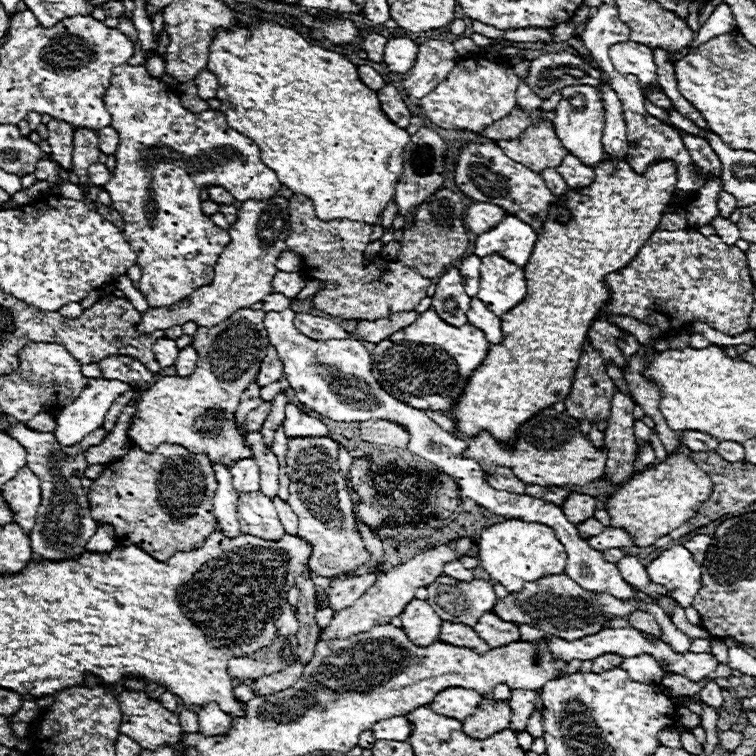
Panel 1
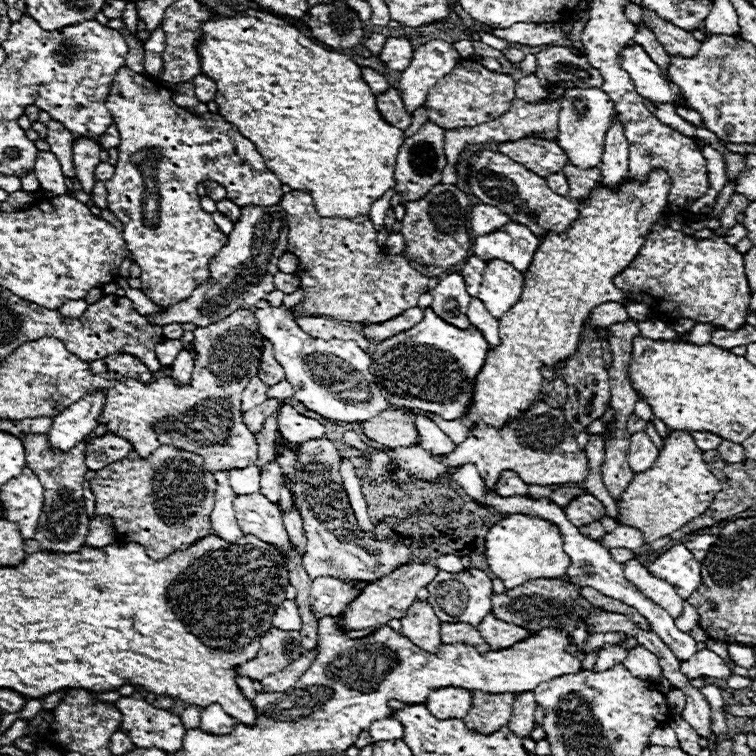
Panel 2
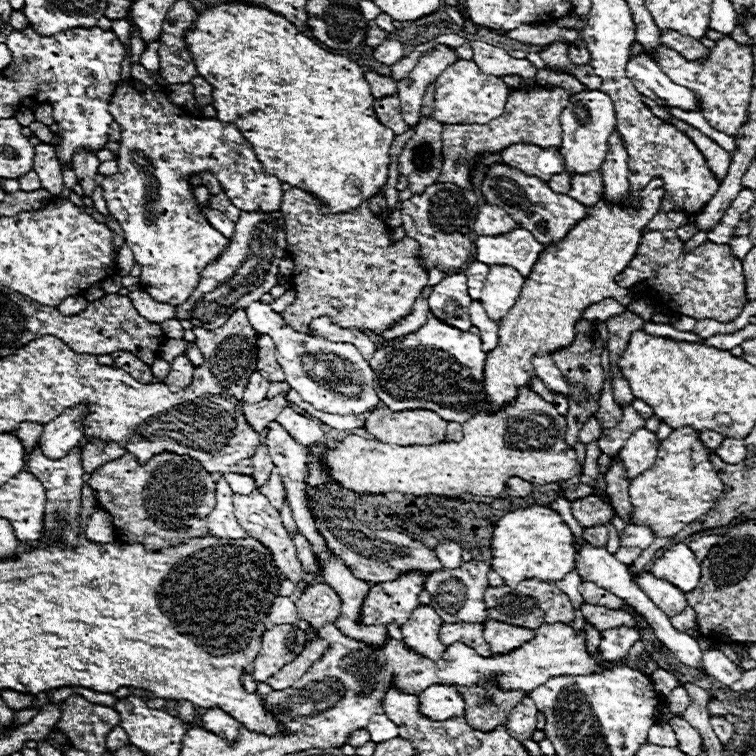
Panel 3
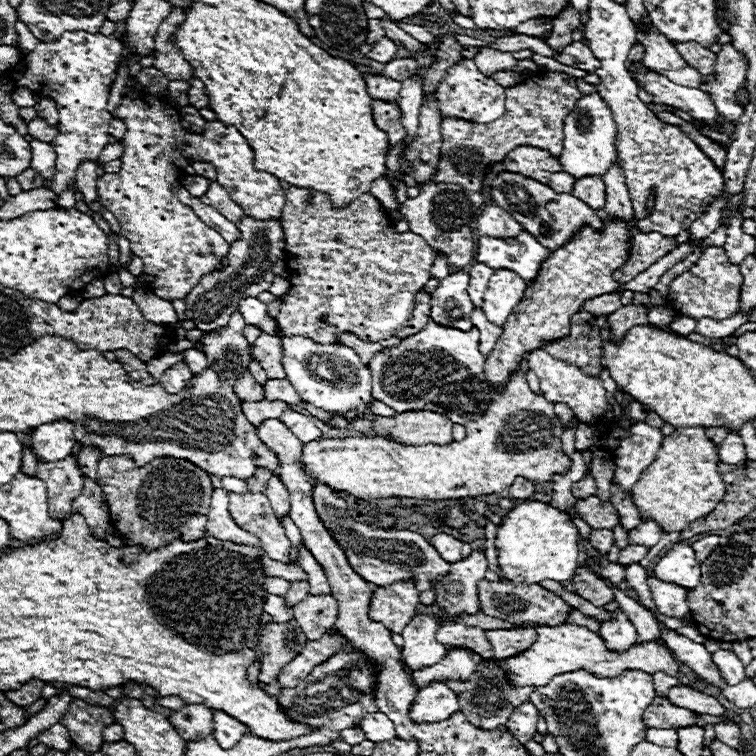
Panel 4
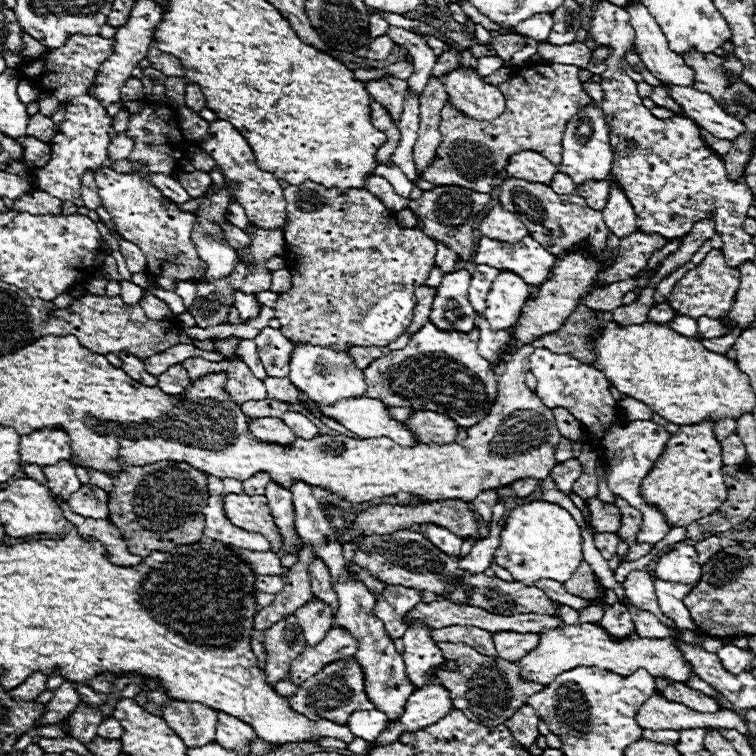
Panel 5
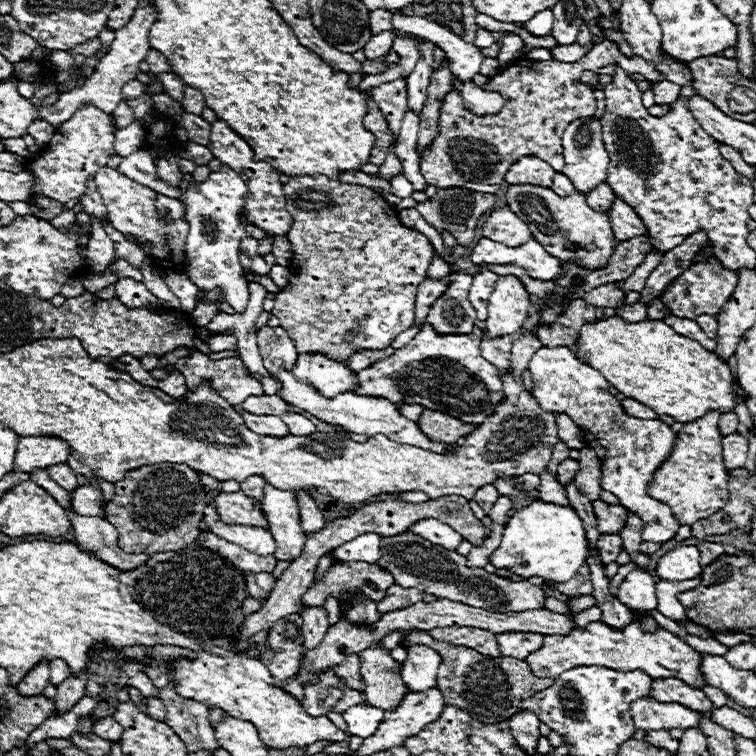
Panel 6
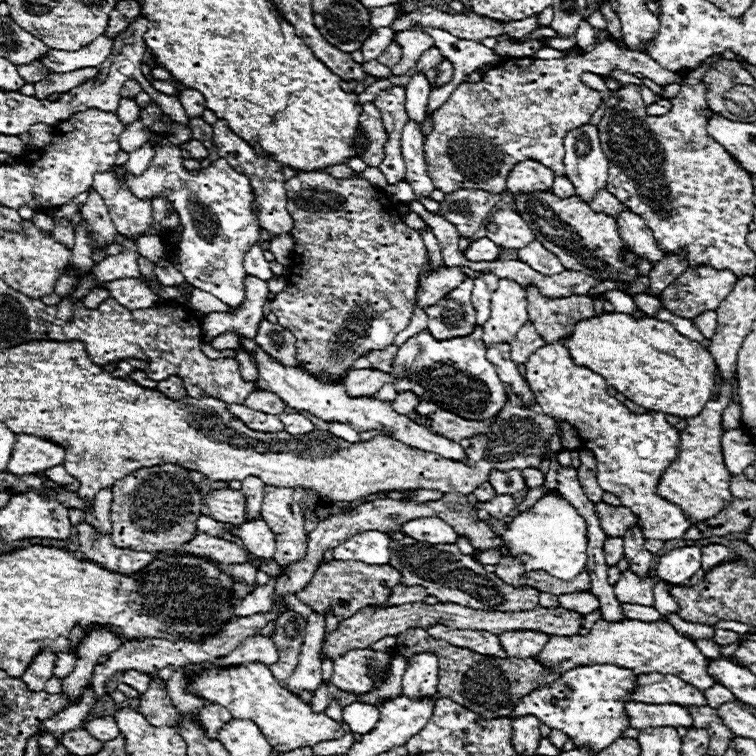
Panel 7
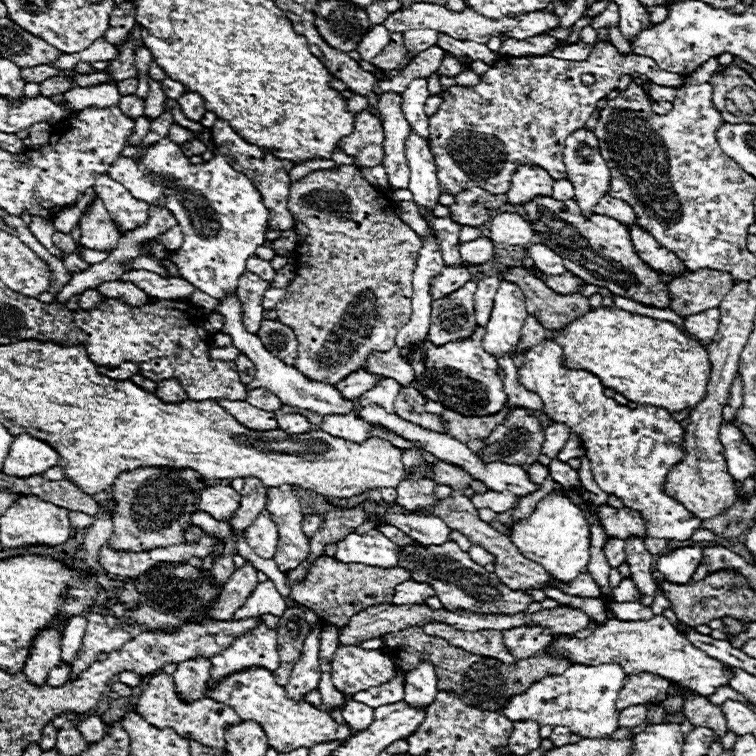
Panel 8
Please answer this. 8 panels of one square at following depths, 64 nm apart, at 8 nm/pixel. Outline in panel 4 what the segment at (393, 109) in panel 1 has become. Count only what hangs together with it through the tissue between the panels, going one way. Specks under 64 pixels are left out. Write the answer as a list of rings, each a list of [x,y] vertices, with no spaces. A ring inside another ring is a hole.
[[[374,100],[372,112],[374,112],[374,122],[378,124],[378,128],[388,132],[390,148],[404,140],[406,130],[400,124],[400,110],[398,110],[396,104],[386,104],[382,100]]]

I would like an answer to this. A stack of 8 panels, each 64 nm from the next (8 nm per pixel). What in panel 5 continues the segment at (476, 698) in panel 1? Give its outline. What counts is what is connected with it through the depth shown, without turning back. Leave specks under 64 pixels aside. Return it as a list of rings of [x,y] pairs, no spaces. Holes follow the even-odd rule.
[[[428,684],[426,688],[416,690],[408,698],[402,716],[398,720],[390,720],[388,728],[374,742],[370,742],[370,746],[376,748],[390,742],[398,742],[404,732],[416,732],[424,726],[438,722],[442,716],[448,714],[450,708],[452,700],[448,692],[440,684]]]

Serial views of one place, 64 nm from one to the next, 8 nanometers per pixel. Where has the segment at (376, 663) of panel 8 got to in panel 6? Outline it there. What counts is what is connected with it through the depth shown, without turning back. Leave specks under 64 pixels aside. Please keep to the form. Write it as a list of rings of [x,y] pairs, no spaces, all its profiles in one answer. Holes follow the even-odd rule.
[[[350,654],[344,662],[334,666],[334,670],[340,676],[342,684],[346,684],[348,688],[356,688],[358,692],[364,692],[366,684],[364,684],[362,674],[360,674],[360,658],[358,658],[358,654]]]

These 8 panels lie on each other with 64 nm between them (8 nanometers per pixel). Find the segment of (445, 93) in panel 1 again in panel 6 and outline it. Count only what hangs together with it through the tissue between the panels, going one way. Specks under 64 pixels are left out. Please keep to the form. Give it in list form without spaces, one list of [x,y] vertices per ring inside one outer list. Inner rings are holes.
[[[454,78],[452,80],[452,90],[460,90],[466,104],[478,114],[496,114],[502,108],[502,98],[496,96],[496,92],[486,92],[480,86],[476,86],[472,80],[458,82]]]

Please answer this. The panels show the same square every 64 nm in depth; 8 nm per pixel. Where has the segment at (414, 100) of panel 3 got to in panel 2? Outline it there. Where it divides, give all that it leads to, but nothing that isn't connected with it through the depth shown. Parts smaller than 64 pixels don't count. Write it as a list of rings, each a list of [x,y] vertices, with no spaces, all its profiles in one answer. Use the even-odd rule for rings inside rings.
[[[430,40],[414,52],[412,64],[402,72],[398,90],[404,102],[404,110],[412,116],[418,110],[428,90],[446,76],[460,60],[460,54],[446,40]]]

